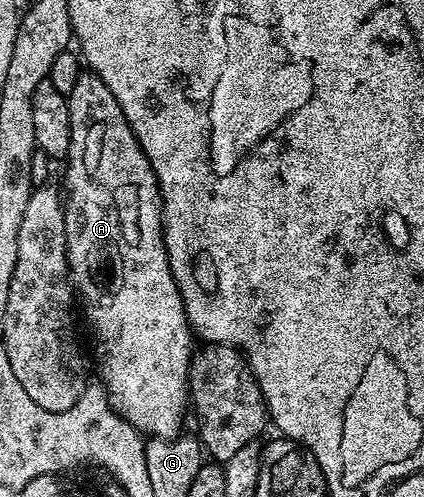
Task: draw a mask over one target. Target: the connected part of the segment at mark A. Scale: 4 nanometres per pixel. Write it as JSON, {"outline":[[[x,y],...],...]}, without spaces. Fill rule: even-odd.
{"outline":[[[81,72],[74,88],[66,95],[68,100],[68,111],[70,112],[70,148],[64,170],[64,235],[66,236],[66,256],[68,257],[68,273],[70,281],[78,295],[78,302],[84,305],[84,314],[88,317],[88,326],[92,329],[92,334],[96,337],[96,354],[100,357],[100,378],[104,392],[108,396],[108,403],[123,416],[128,423],[141,435],[153,438],[178,438],[184,426],[184,409],[187,411],[190,406],[190,395],[188,392],[188,369],[192,363],[194,353],[194,335],[192,325],[188,323],[186,308],[182,304],[182,296],[178,292],[178,284],[170,272],[168,263],[168,253],[164,247],[164,223],[162,221],[162,203],[160,201],[160,185],[154,176],[154,168],[150,168],[150,160],[146,152],[138,144],[118,100],[102,84],[102,80],[97,74],[91,72]]]}

